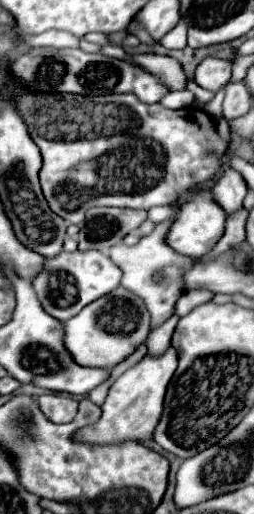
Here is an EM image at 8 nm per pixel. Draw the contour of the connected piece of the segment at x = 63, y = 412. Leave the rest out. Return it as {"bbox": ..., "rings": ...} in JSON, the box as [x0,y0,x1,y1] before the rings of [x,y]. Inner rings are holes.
{"bbox":[39,395,77,423],"rings":[[[41,395],[39,397],[39,407],[45,413],[47,419],[51,419],[53,423],[69,423],[73,421],[75,413],[77,413],[77,401],[71,397],[63,397],[63,395]]]}

